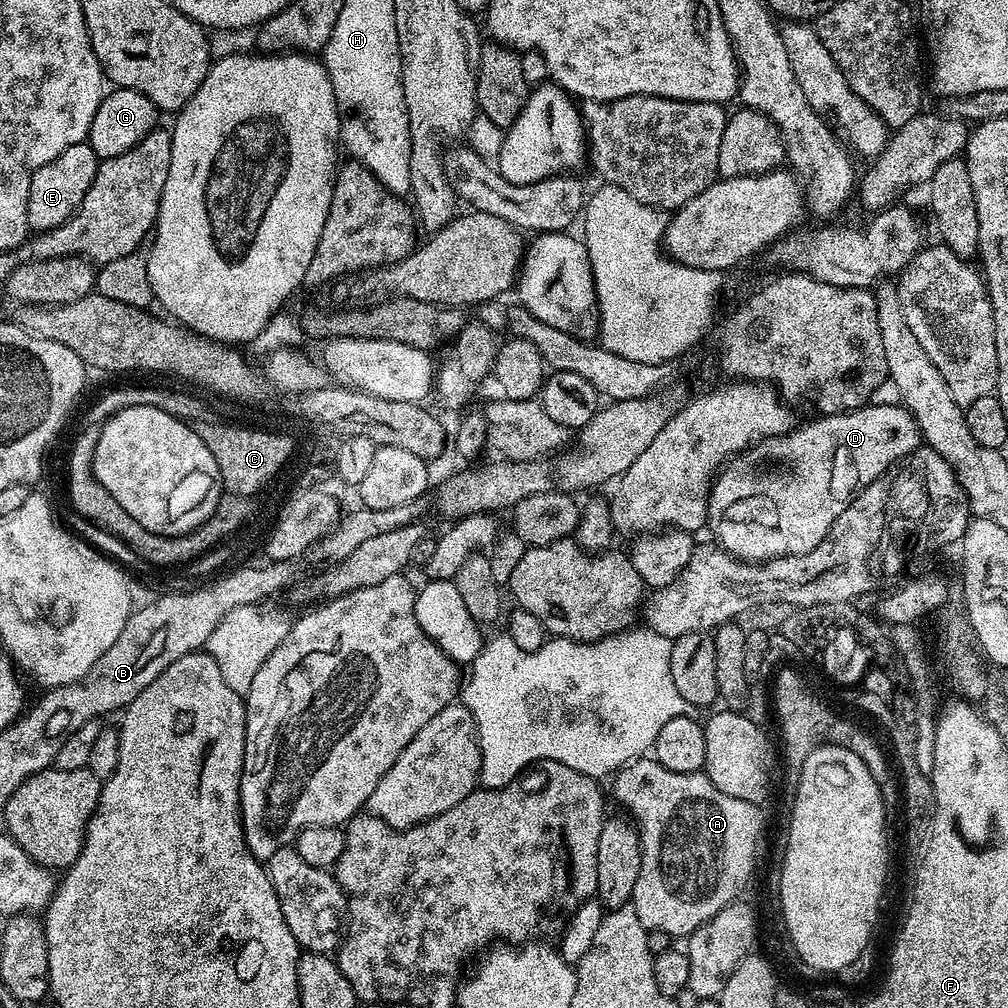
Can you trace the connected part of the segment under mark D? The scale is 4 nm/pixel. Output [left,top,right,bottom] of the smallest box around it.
[706,403,922,562]

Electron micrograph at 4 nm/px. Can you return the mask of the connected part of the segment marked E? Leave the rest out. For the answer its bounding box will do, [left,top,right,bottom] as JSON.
[28,142,99,233]

